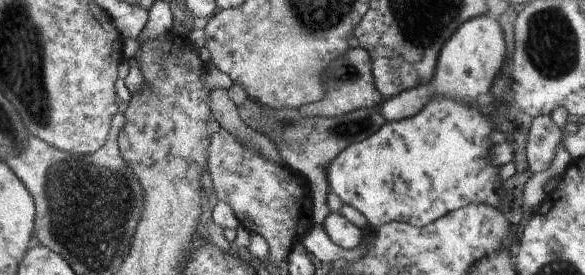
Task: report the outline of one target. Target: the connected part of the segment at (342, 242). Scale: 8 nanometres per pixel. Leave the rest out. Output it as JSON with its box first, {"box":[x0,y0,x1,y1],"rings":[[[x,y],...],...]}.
{"box":[323,213,363,249],"rings":[[[329,213],[323,222],[323,228],[331,242],[334,242],[336,248],[344,249],[357,248],[363,240],[363,231],[355,224],[347,220],[340,213]]]}

